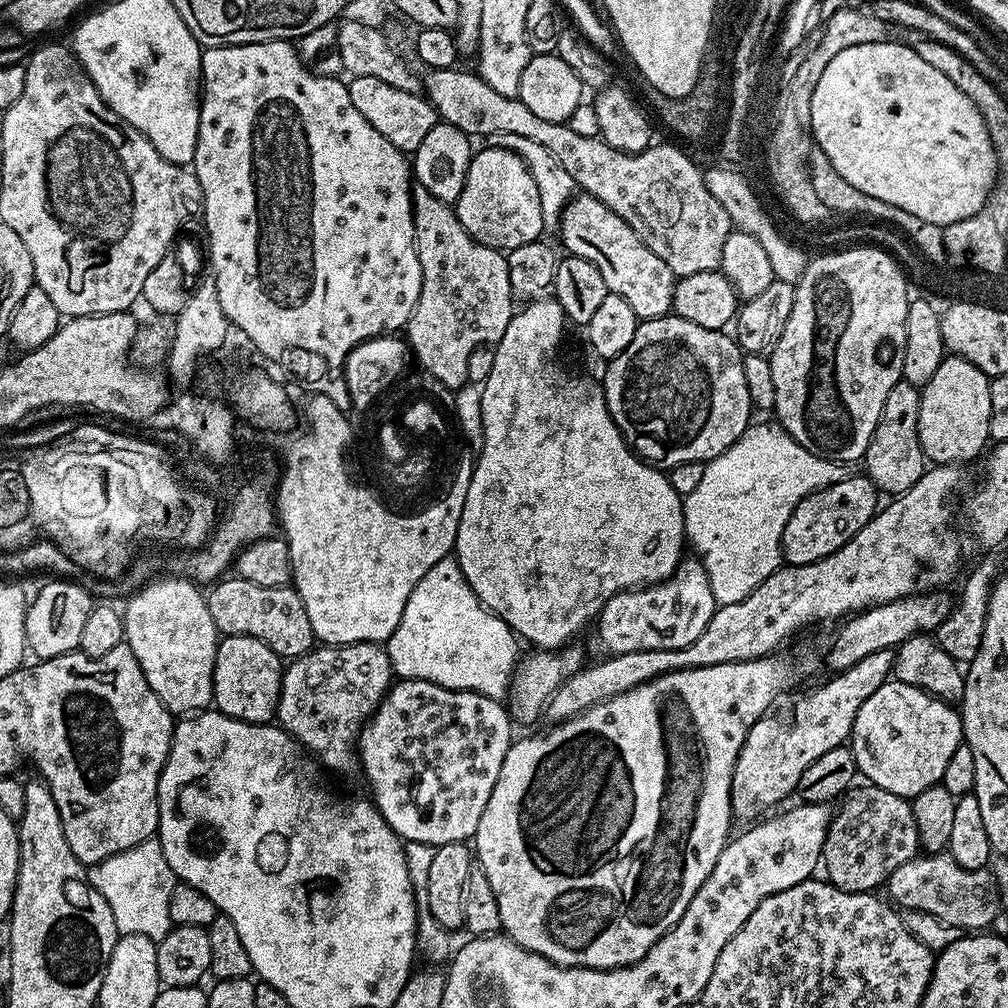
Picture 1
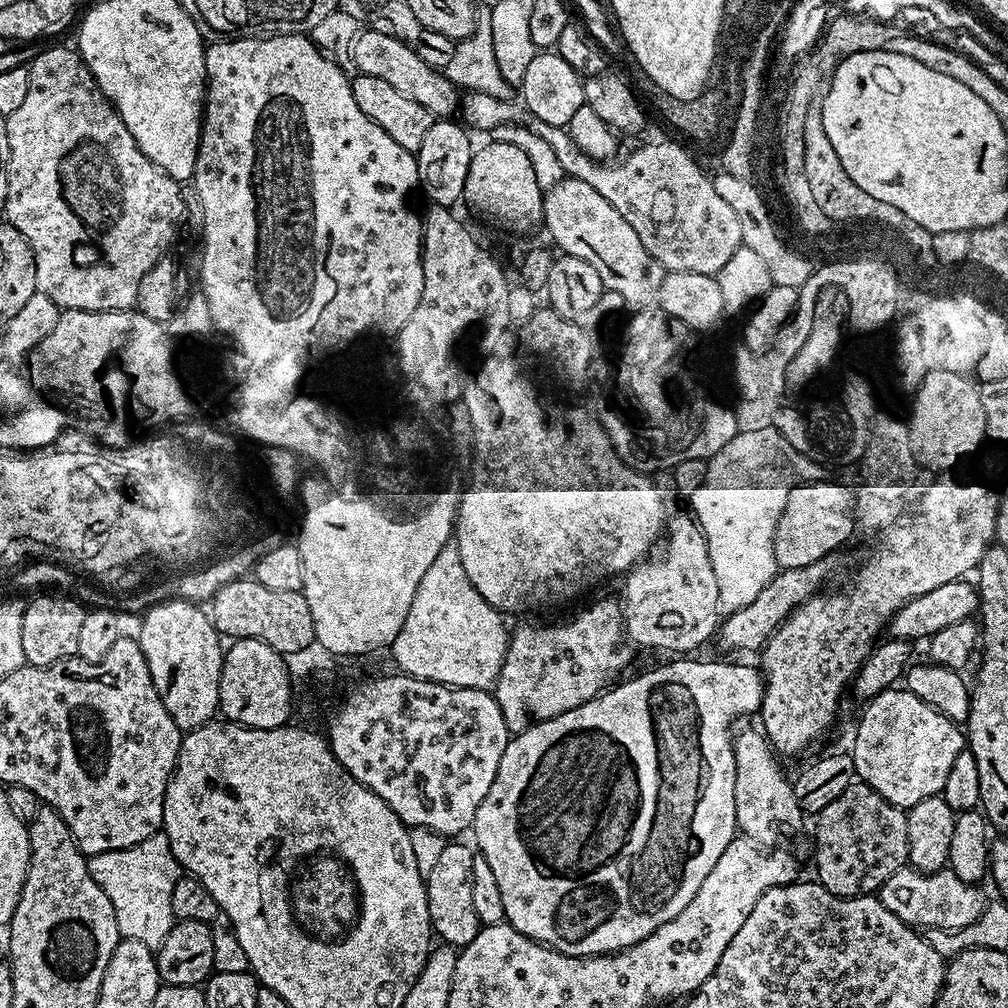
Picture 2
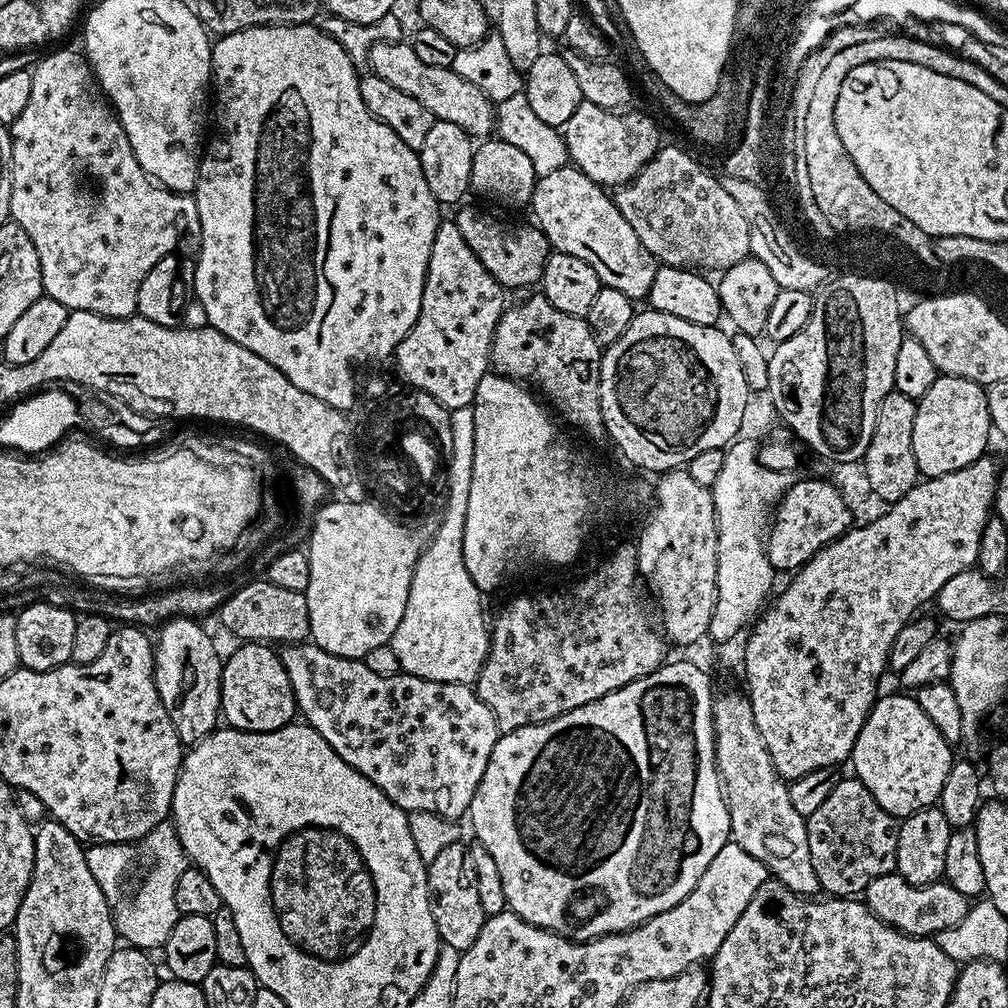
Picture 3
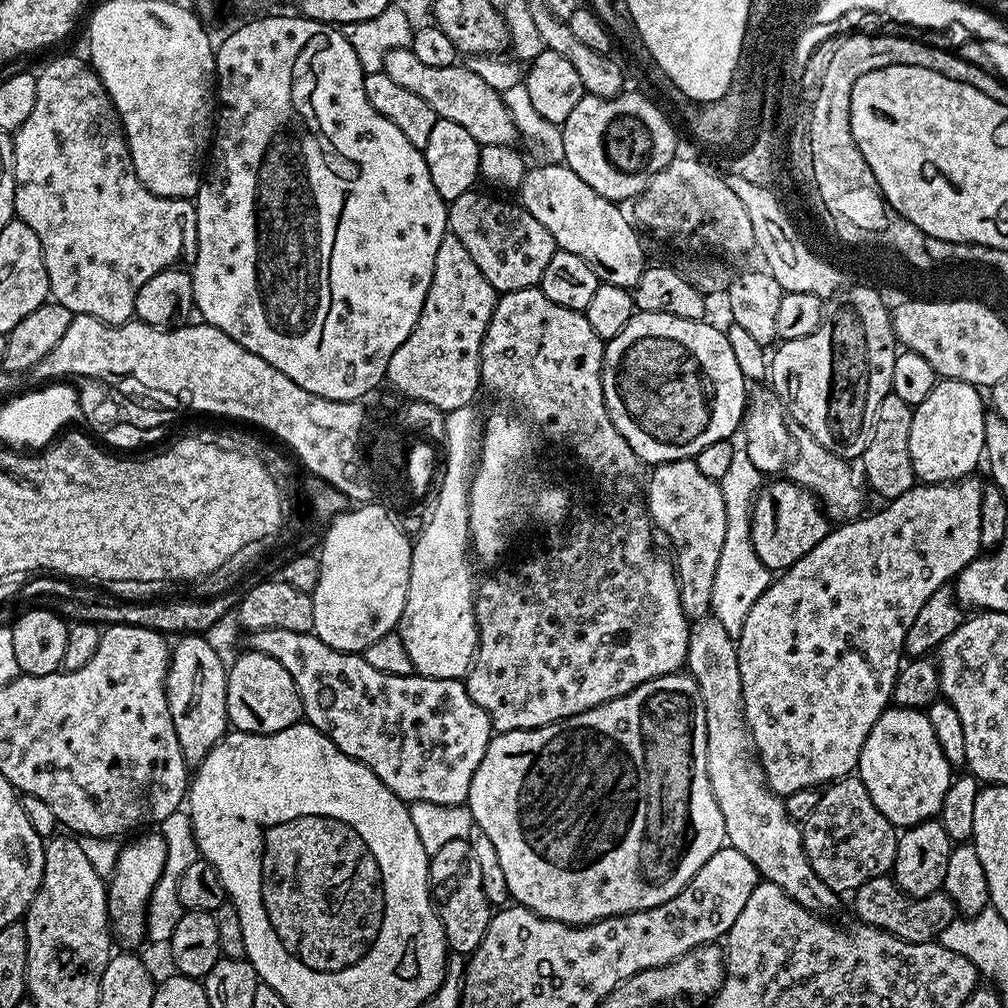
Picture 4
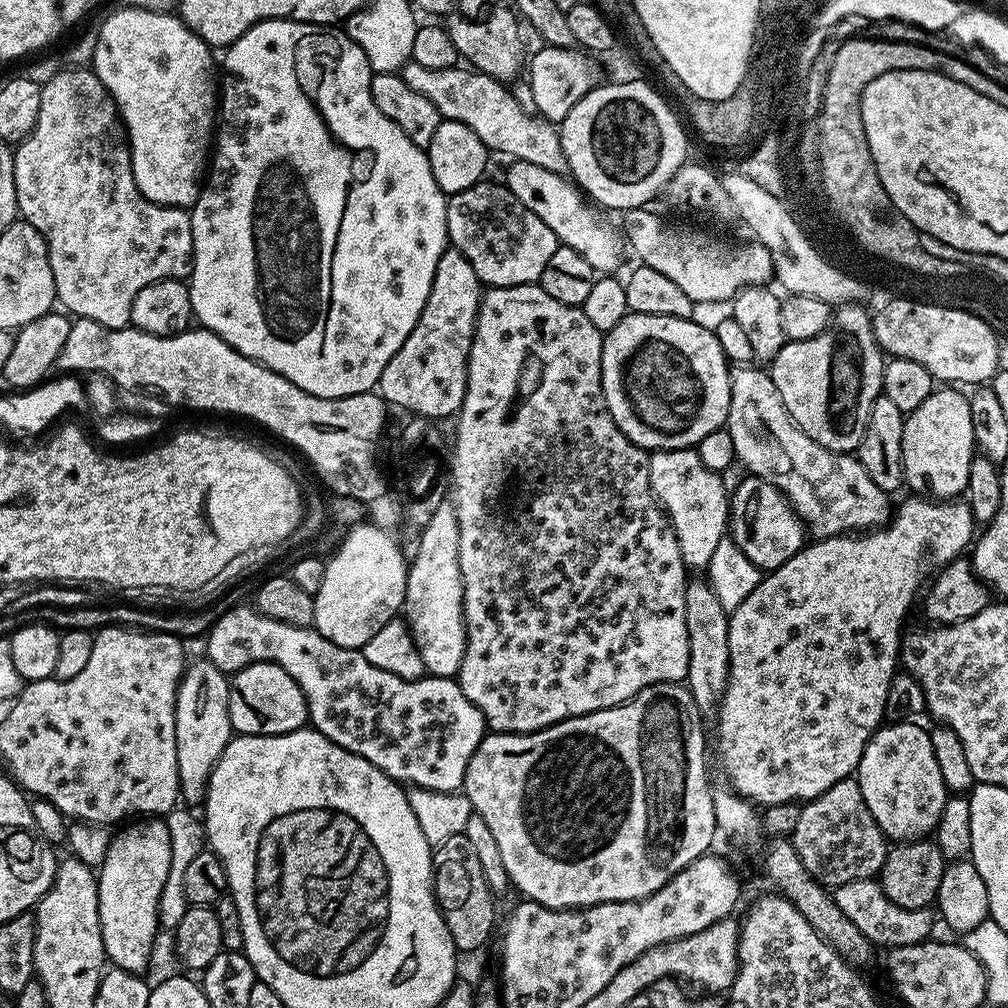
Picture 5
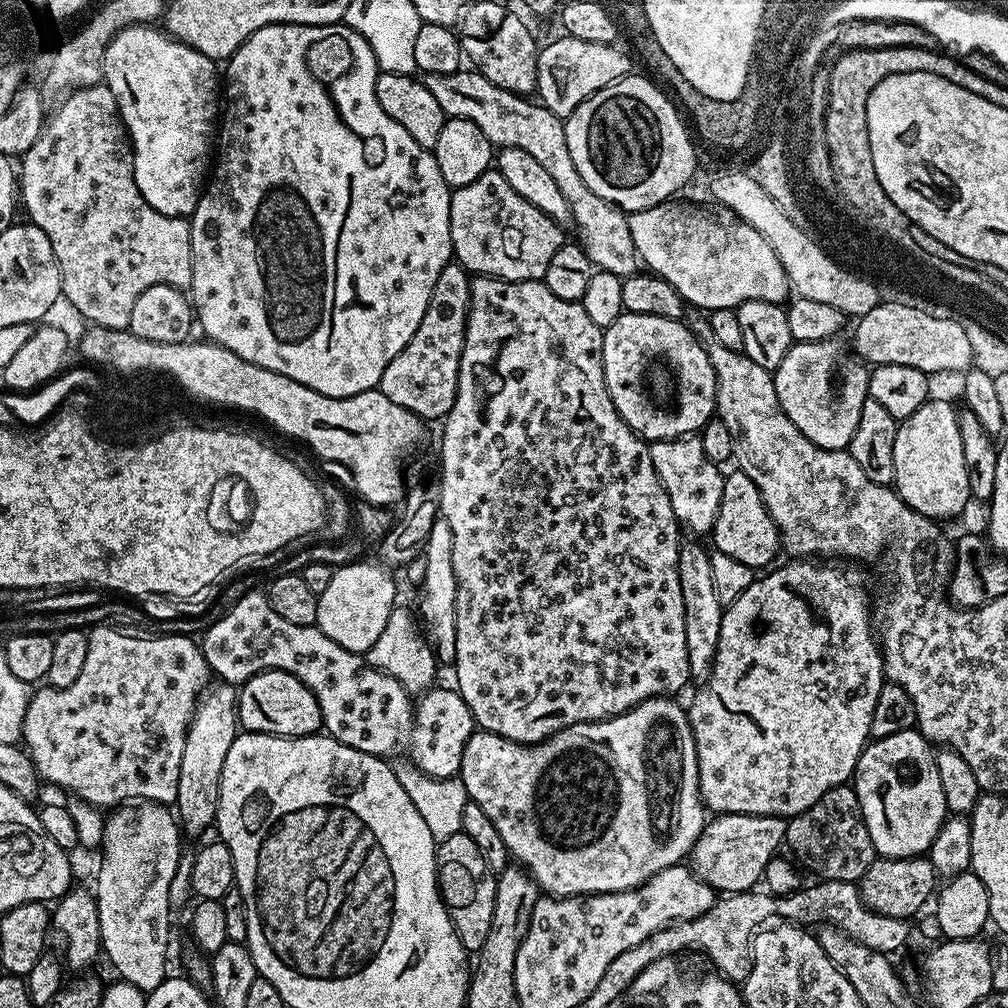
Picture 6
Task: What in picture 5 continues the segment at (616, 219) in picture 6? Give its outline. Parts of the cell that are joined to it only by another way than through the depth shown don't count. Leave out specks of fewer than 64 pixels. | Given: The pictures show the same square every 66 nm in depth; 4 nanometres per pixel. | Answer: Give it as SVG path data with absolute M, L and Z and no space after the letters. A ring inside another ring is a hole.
M413 60L405 63L402 75L406 86L418 90L418 94L430 98L430 102L438 106L443 119L470 126L470 130L474 130L474 134L482 138L489 153L501 152L502 155L508 156L507 158L534 162L546 170L554 170L561 174L568 172L566 154L562 150L557 125L539 115L524 112L511 91L501 81L468 66L426 70L426 66L418 66L418 62Z

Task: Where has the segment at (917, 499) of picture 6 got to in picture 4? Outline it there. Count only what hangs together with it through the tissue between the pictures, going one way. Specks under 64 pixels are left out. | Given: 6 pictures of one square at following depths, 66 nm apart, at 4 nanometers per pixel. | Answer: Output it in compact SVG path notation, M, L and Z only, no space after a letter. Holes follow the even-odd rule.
M937 379L934 390L912 410L910 466L921 484L951 484L973 475L984 454L986 400L974 384Z

